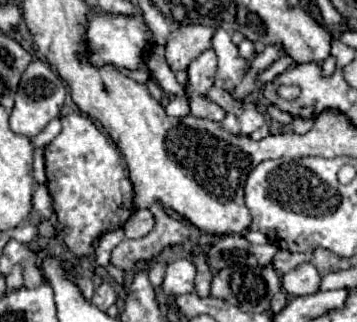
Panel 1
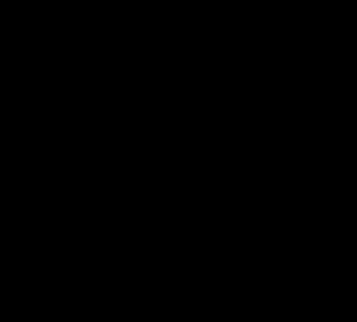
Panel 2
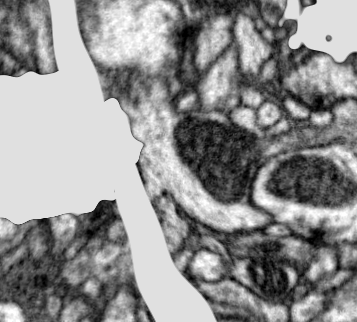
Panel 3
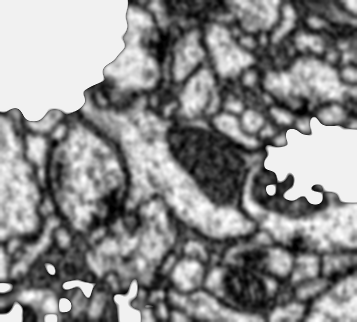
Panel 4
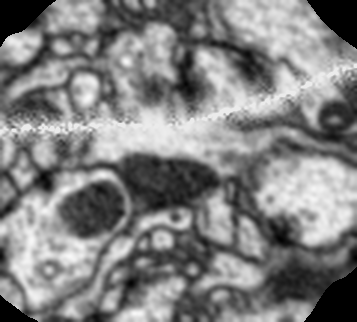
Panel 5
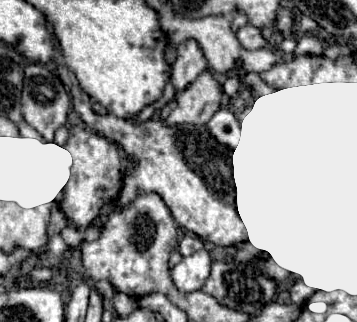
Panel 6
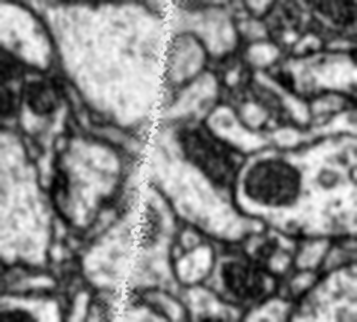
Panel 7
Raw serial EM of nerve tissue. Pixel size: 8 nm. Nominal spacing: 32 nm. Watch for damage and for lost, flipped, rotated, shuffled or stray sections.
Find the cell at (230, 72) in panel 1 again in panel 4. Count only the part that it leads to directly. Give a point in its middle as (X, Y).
(228, 59)

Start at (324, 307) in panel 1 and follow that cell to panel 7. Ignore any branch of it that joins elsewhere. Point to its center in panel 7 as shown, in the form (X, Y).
(274, 312)

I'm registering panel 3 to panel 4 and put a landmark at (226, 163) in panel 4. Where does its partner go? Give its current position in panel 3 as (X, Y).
(234, 160)

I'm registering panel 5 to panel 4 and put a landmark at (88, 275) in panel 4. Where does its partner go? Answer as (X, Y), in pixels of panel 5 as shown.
(157, 17)

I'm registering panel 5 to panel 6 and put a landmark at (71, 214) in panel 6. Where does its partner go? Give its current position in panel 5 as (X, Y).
(211, 50)

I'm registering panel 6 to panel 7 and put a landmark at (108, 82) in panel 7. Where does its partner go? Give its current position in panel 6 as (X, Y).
(109, 75)

